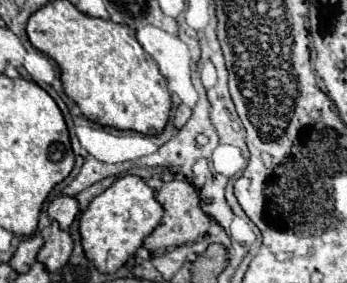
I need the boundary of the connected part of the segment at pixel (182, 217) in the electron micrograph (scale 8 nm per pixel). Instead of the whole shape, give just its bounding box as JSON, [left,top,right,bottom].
[144,179,210,255]

